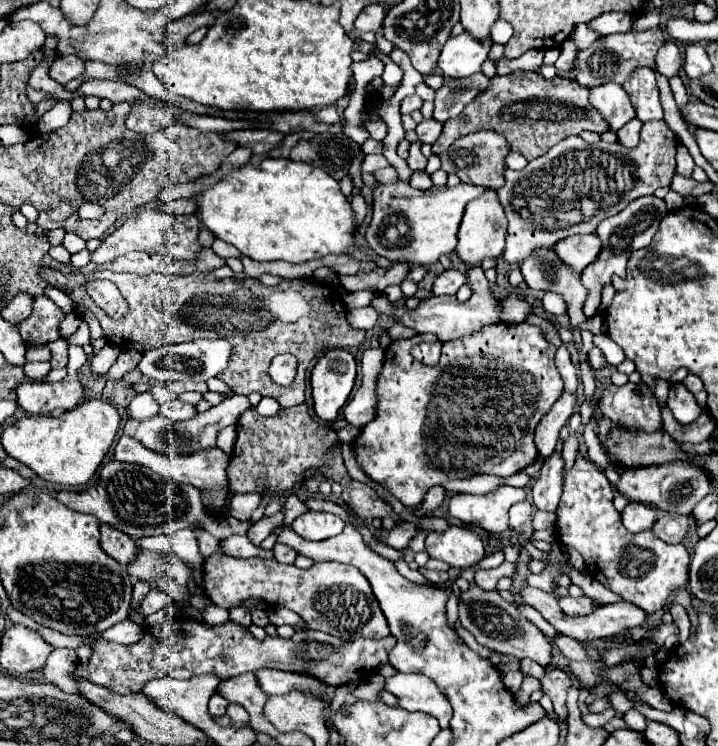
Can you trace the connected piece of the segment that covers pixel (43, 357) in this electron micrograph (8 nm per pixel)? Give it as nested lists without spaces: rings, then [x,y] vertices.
[[[28,346],[26,348],[26,360],[28,362],[48,362],[50,360],[48,346]]]

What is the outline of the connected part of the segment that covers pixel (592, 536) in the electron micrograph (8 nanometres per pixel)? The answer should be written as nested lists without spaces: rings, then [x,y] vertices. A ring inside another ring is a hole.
[[[582,452],[576,454],[574,466],[566,472],[564,476],[564,492],[560,498],[560,504],[556,508],[556,540],[564,548],[574,548],[578,550],[588,566],[588,572],[592,578],[596,578],[600,584],[604,584],[608,590],[620,594],[620,596],[664,596],[664,604],[668,602],[670,592],[676,586],[686,586],[688,582],[688,564],[690,564],[690,554],[684,544],[670,546],[656,538],[650,530],[648,532],[638,532],[632,534],[624,528],[620,512],[616,512],[614,504],[614,490],[610,482],[606,480],[604,472],[590,464],[582,456]]]

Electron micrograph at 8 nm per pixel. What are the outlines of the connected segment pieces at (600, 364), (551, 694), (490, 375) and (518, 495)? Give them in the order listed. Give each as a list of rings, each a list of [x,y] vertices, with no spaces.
[[[592,348],[592,350],[590,350],[590,354],[588,354],[588,362],[590,362],[590,366],[596,368],[596,370],[602,370],[602,368],[608,366],[608,362],[606,362],[602,350],[598,350],[598,348]]]
[[[558,668],[546,672],[544,676],[534,676],[534,678],[540,680],[540,690],[552,700],[558,722],[566,722],[568,718],[566,694],[568,694],[568,688],[574,684],[572,678],[564,670],[558,670]]]
[[[496,322],[492,326],[486,326],[482,330],[478,330],[476,334],[470,336],[462,336],[462,338],[454,338],[448,342],[442,342],[442,356],[440,362],[436,366],[426,366],[418,360],[412,358],[410,348],[416,346],[418,342],[426,342],[432,340],[436,342],[438,338],[434,338],[432,334],[416,334],[414,338],[408,340],[396,340],[388,346],[386,350],[386,360],[382,366],[382,372],[378,376],[378,384],[376,384],[376,396],[378,396],[378,404],[376,404],[376,418],[364,426],[362,434],[356,438],[354,442],[354,452],[356,452],[356,460],[362,466],[362,470],[380,486],[386,486],[406,508],[416,508],[422,504],[424,494],[428,492],[428,488],[454,480],[454,478],[470,478],[474,474],[494,474],[494,476],[502,476],[508,478],[512,474],[516,474],[518,470],[526,468],[530,462],[534,462],[538,458],[538,450],[534,444],[534,428],[538,426],[540,418],[544,414],[548,414],[548,410],[552,408],[552,404],[562,396],[564,392],[564,384],[562,378],[558,374],[558,368],[554,364],[554,354],[556,354],[556,346],[552,346],[542,330],[538,326],[532,326],[528,322],[514,322],[514,324],[506,324],[506,322]]]
[[[498,486],[488,494],[454,494],[450,500],[450,516],[464,524],[480,526],[490,534],[508,530],[508,510],[514,502],[526,498],[524,488]]]

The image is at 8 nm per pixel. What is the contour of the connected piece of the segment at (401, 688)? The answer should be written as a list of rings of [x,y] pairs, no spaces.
[[[394,674],[386,678],[386,690],[398,698],[398,706],[408,712],[424,712],[438,720],[440,728],[448,728],[452,718],[450,702],[442,702],[442,692],[422,674]]]

